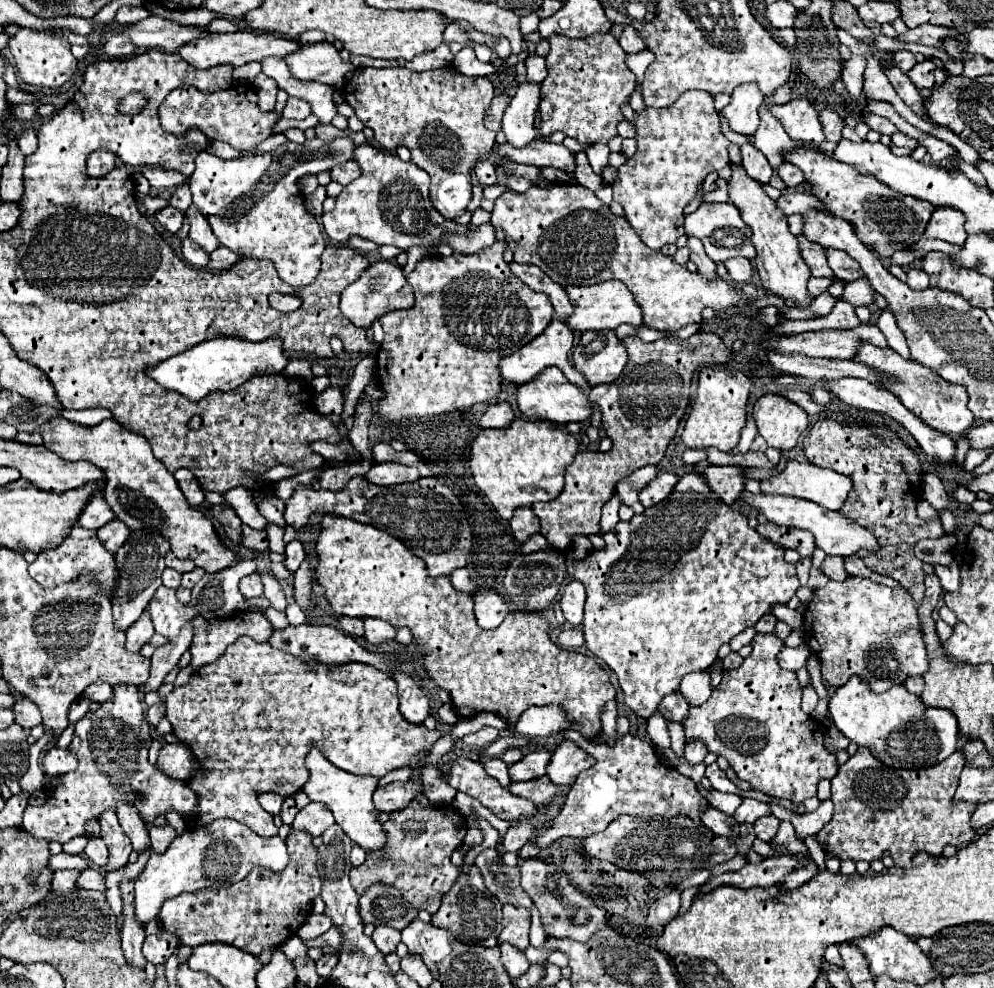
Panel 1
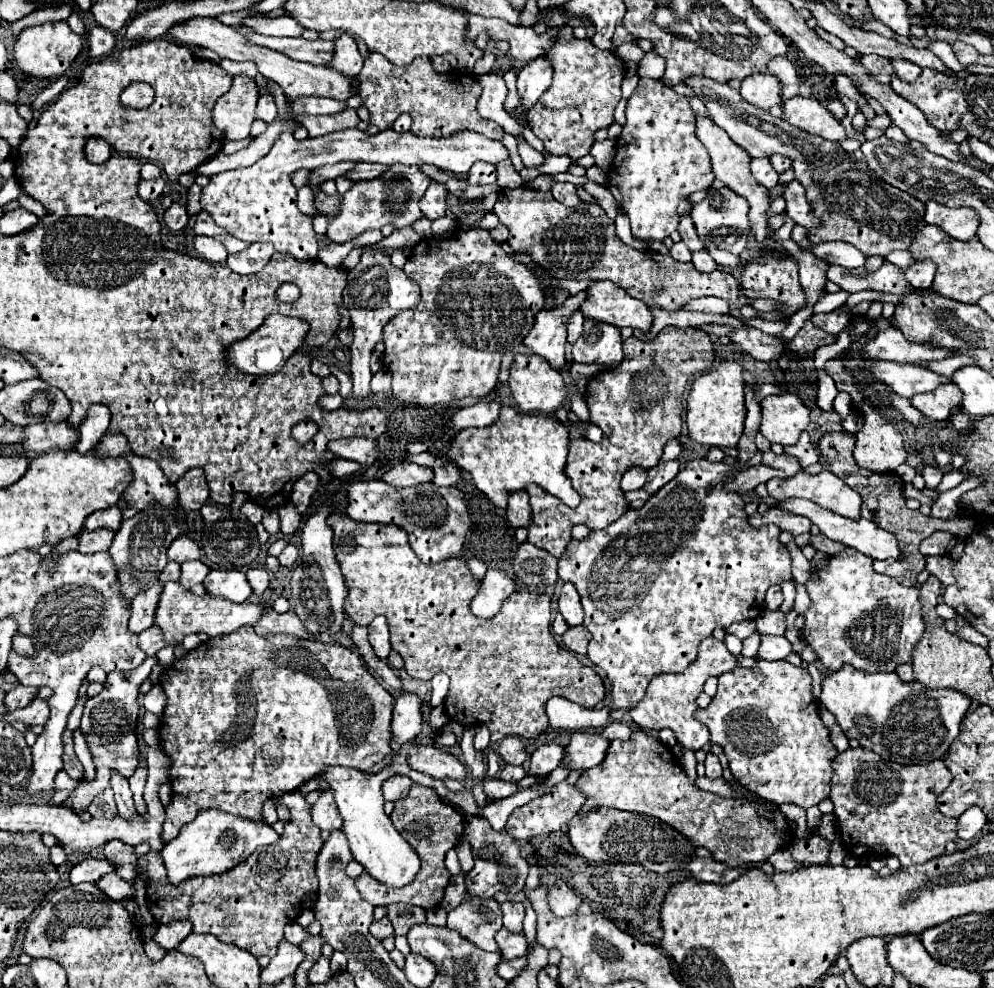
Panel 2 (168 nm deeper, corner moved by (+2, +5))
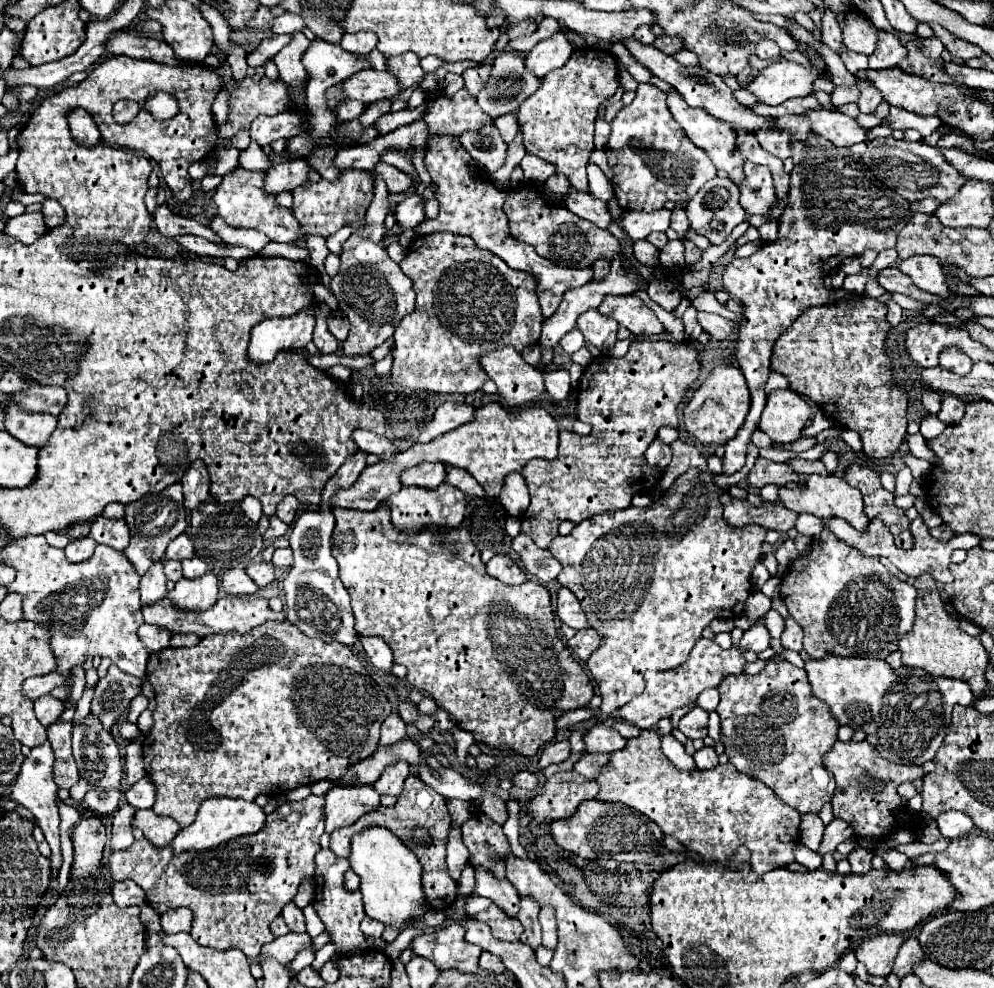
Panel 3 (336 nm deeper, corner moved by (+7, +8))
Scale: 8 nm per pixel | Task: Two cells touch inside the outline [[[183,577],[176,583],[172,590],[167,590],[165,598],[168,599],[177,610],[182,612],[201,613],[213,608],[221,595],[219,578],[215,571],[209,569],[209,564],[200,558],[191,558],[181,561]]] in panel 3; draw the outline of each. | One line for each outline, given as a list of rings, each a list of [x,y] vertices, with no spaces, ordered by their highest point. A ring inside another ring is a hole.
[[[191,558],[181,561],[183,578],[193,580],[200,578],[202,575],[209,572],[209,564],[200,558]]]
[[[209,570],[200,578],[181,578],[172,590],[167,590],[165,598],[177,610],[201,613],[213,608],[221,595],[219,578]]]

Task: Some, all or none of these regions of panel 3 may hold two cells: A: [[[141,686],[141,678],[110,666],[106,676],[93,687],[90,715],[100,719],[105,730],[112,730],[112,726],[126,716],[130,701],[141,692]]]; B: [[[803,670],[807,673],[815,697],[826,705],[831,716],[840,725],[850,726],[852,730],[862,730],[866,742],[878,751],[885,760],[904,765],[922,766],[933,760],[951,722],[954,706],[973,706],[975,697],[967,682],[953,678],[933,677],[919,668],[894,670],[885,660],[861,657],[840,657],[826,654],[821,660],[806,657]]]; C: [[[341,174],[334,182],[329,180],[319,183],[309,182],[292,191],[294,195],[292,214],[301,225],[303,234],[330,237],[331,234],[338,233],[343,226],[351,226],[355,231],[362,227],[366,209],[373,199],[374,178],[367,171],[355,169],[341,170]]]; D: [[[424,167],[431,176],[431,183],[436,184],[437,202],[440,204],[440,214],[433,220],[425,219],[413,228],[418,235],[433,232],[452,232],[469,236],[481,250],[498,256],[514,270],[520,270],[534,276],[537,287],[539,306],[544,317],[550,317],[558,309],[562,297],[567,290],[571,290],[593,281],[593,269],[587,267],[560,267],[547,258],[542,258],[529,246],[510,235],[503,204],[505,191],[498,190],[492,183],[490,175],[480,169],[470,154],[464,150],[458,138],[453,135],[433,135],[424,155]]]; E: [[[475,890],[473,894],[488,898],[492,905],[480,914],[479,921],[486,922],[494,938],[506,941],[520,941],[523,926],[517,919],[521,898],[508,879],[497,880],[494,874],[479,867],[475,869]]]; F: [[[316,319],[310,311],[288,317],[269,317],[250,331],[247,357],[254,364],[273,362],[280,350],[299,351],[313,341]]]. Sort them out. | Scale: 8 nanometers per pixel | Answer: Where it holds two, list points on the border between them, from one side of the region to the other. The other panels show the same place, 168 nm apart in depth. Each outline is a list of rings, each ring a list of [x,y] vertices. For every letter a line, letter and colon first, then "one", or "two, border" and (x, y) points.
A: one
B: one
C: one
D: one
E: two, border (493, 904), (497, 905), (506, 914), (516, 918)
F: one

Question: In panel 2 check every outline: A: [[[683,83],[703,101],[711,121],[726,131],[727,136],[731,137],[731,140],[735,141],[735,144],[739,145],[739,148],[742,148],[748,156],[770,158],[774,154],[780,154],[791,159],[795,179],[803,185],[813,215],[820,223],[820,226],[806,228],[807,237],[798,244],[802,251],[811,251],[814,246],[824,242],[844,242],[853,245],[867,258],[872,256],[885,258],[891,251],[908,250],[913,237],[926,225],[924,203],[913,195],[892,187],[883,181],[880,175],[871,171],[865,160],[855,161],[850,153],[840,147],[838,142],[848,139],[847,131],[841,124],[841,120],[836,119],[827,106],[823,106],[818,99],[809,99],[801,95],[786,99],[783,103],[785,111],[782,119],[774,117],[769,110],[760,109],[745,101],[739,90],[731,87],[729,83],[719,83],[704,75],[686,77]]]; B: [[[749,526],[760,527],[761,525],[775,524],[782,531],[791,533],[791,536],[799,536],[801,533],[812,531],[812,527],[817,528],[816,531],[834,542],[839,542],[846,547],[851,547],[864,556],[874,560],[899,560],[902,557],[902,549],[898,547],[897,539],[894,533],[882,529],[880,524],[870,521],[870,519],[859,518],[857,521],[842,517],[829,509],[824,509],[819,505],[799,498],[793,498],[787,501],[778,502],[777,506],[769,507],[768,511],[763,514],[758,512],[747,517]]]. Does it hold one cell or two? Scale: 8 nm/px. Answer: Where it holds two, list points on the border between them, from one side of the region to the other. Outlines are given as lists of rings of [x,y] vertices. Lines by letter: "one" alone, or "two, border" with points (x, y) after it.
A: two, border (783, 119), (808, 132), (837, 142)
B: two, border (777, 506), (803, 515), (813, 526)

